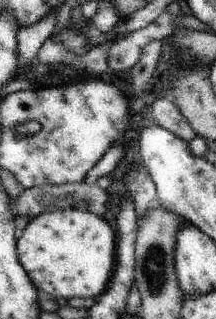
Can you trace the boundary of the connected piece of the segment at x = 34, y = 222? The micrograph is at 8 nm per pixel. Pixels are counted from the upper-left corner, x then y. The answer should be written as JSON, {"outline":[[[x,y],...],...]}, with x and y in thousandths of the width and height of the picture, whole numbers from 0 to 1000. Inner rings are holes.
{"outline":[[[306,652],[292,658],[259,658],[259,665],[204,665],[199,671],[167,677],[167,683],[139,690],[106,727],[111,734],[102,734],[102,746],[79,752],[79,796],[97,834],[111,840],[120,859],[130,859],[130,871],[139,871],[148,893],[171,906],[171,912],[194,909],[231,922],[255,940],[278,931],[310,940],[343,931],[435,937],[454,922],[472,925],[509,897],[519,871],[528,868],[537,831],[542,734],[519,727],[519,715],[509,712],[509,702],[500,702],[495,690],[412,665],[407,658]]]}

